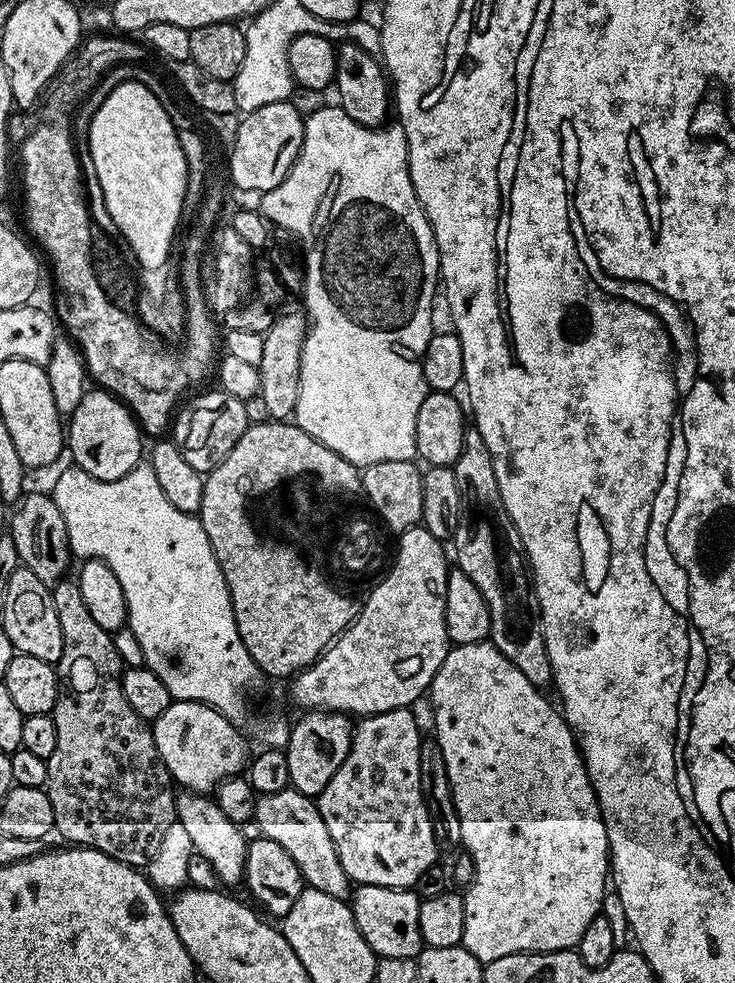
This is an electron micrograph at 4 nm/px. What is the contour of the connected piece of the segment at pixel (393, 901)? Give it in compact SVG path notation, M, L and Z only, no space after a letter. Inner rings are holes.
M361 884L351 893L354 922L377 957L415 960L420 955L420 949L424 947L422 930L418 930L420 901L415 891L407 888L387 888L373 884Z

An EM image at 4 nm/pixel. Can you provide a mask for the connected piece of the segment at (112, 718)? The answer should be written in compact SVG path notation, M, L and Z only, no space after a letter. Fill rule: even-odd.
M62 579L57 584L51 585L51 589L54 614L58 614L58 626L62 626L62 638L64 639L62 642L62 658L59 664L55 665L56 674L60 678L60 697L56 700L56 707L50 713L54 726L58 730L58 746L54 746L54 754L50 754L50 758L47 760L48 782L46 791L54 814L54 828L57 833L60 831L60 836L64 839L61 841L67 842L69 845L93 848L118 862L128 865L130 868L140 870L152 863L170 830L170 826L177 823L174 781L172 775L168 772L168 767L160 760L158 746L154 742L154 734L149 721L143 720L138 714L134 714L134 710L130 710L130 702L126 702L126 694L122 694L120 677L123 676L126 665L124 659L118 654L113 633L102 630L102 626L98 626L98 622L94 622L90 610L86 610L82 590L76 584L75 579Z

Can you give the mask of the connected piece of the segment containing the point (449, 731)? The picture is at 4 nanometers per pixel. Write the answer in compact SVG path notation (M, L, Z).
M490 642L483 644L457 644L449 647L446 658L438 670L438 674L432 679L430 697L432 696L432 716L436 719L436 733L434 733L434 739L438 747L442 750L442 758L446 762L446 774L450 774L450 790L454 794L454 806L458 810L458 818L460 819L460 844L462 845L463 851L473 860L473 880L469 882L466 891L463 893L464 905L466 906L466 930L464 931L462 947L466 950L470 950L470 954L474 954L474 958L478 958L483 965L494 962L494 958L506 958L510 954L518 954L519 952L552 952L562 950L563 948L575 949L580 943L582 934L586 934L586 926L590 926L590 922L594 922L594 918L601 915L601 912L610 922L610 930L614 930L614 938L618 942L624 942L624 939L629 939L630 936L630 929L626 922L626 910L622 910L622 898L618 898L618 894L615 890L608 890L608 893L604 896L604 887L609 887L610 884L610 857L608 855L606 826L604 825L604 819L600 813L600 804L596 800L592 784L588 780L588 771L584 765L584 758L580 754L580 746L576 743L576 737L572 729L568 727L568 722L564 719L561 709L557 707L555 703L552 705L544 695L545 693L541 691L541 689L535 688L535 686L532 685L526 678L526 674L522 674L522 670L518 670L518 666L514 666L514 662L510 662L510 658L506 658Z

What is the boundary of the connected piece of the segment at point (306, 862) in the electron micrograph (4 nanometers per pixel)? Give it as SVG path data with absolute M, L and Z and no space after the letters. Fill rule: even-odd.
M291 786L278 793L261 795L256 802L254 824L260 827L259 835L263 839L278 842L278 846L294 858L307 887L322 890L322 894L334 894L339 900L349 899L348 875L342 870L342 862L338 862L338 850L334 850L330 830L326 830L326 822L322 822L322 814L313 797L303 796Z

